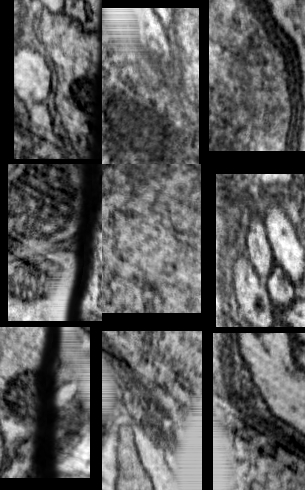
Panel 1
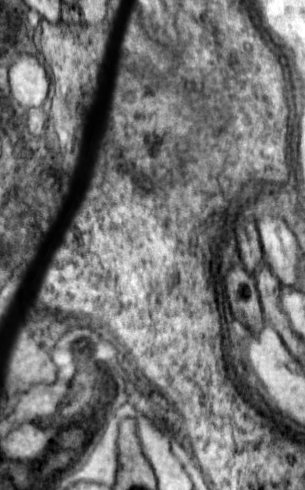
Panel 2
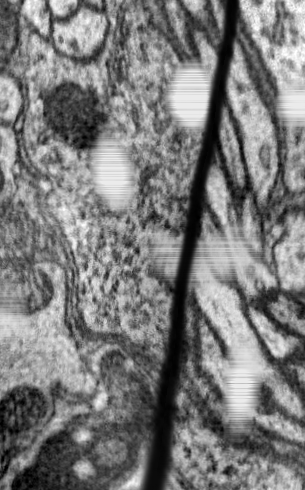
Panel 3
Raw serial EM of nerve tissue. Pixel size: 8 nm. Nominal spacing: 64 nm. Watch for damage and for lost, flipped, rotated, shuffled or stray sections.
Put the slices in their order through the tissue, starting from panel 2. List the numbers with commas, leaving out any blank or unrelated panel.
2, 1, 3

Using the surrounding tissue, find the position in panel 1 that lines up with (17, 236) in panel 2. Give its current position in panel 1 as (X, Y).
(15, 223)

